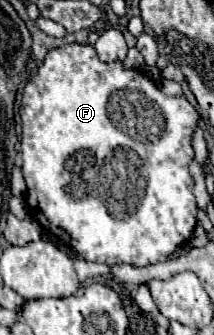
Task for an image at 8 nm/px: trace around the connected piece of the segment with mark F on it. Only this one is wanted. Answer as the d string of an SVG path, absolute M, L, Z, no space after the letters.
M68 43L64 47L52 49L44 63L40 65L36 77L24 89L24 101L20 109L22 117L22 137L20 137L20 153L22 153L22 173L28 185L26 205L30 215L50 233L54 233L62 243L66 243L76 255L86 261L106 263L106 265L134 265L146 267L158 261L164 261L172 255L184 241L190 239L196 225L196 199L194 199L194 183L188 171L188 163L194 157L192 149L192 131L198 123L198 111L188 103L186 97L168 97L164 95L156 83L138 69L124 69L120 61L102 63L92 45Z

